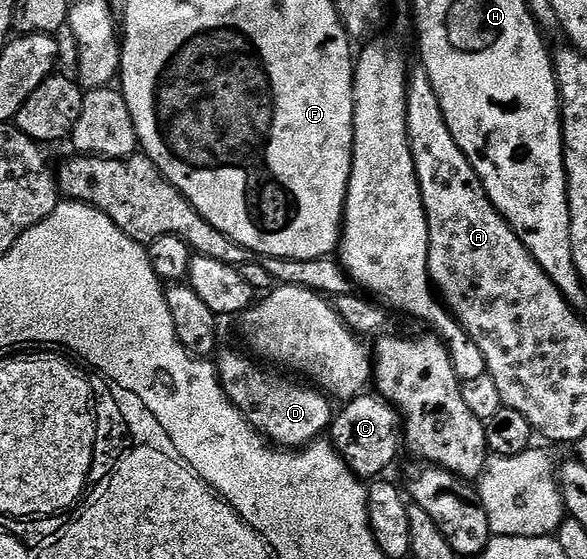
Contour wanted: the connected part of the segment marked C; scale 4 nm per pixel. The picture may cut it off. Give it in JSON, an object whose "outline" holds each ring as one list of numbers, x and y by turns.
{"outline":[[362,394,350,399,340,413,332,417,329,441,346,464,361,480,378,479,401,450,401,419,395,407,377,394]]}

